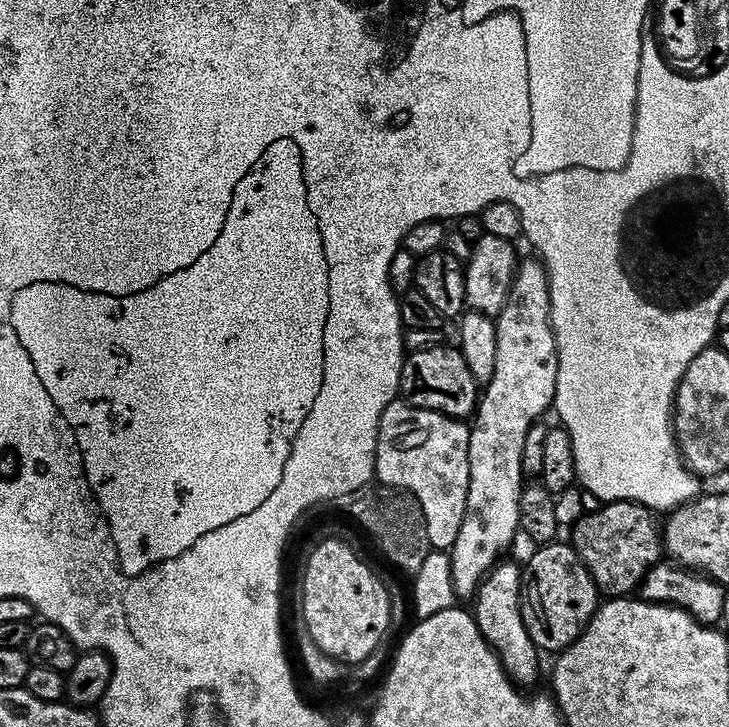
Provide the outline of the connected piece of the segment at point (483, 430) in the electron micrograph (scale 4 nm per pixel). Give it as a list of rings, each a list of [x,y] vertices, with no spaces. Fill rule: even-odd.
[[[531,258],[519,265],[516,277],[512,279],[512,289],[508,292],[508,301],[500,315],[495,317],[498,334],[498,359],[494,361],[494,378],[483,385],[478,396],[476,411],[470,420],[470,482],[466,494],[466,514],[462,526],[458,526],[458,538],[454,538],[450,555],[452,565],[453,590],[457,597],[475,597],[476,587],[484,581],[484,575],[505,555],[504,552],[518,536],[520,519],[518,518],[518,498],[522,487],[524,467],[522,466],[522,446],[526,442],[526,430],[541,419],[544,411],[553,407],[558,382],[558,354],[556,339],[552,333],[550,318],[550,290],[548,276],[539,259]]]

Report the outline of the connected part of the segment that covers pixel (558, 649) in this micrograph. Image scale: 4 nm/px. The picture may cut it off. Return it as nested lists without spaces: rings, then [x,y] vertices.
[[[553,542],[550,544],[539,545],[535,549],[536,553],[529,558],[528,561],[523,561],[522,571],[520,574],[520,609],[522,610],[522,622],[526,622],[526,630],[530,634],[530,638],[535,642],[536,647],[540,649],[541,653],[548,654],[559,654],[564,651],[565,648],[568,648],[572,643],[574,643],[578,637],[582,634],[584,627],[590,622],[590,618],[594,615],[597,610],[598,605],[602,600],[602,593],[599,588],[596,587],[594,578],[590,578],[590,574],[586,570],[586,566],[578,558],[578,554],[572,549],[571,543],[564,542]]]

